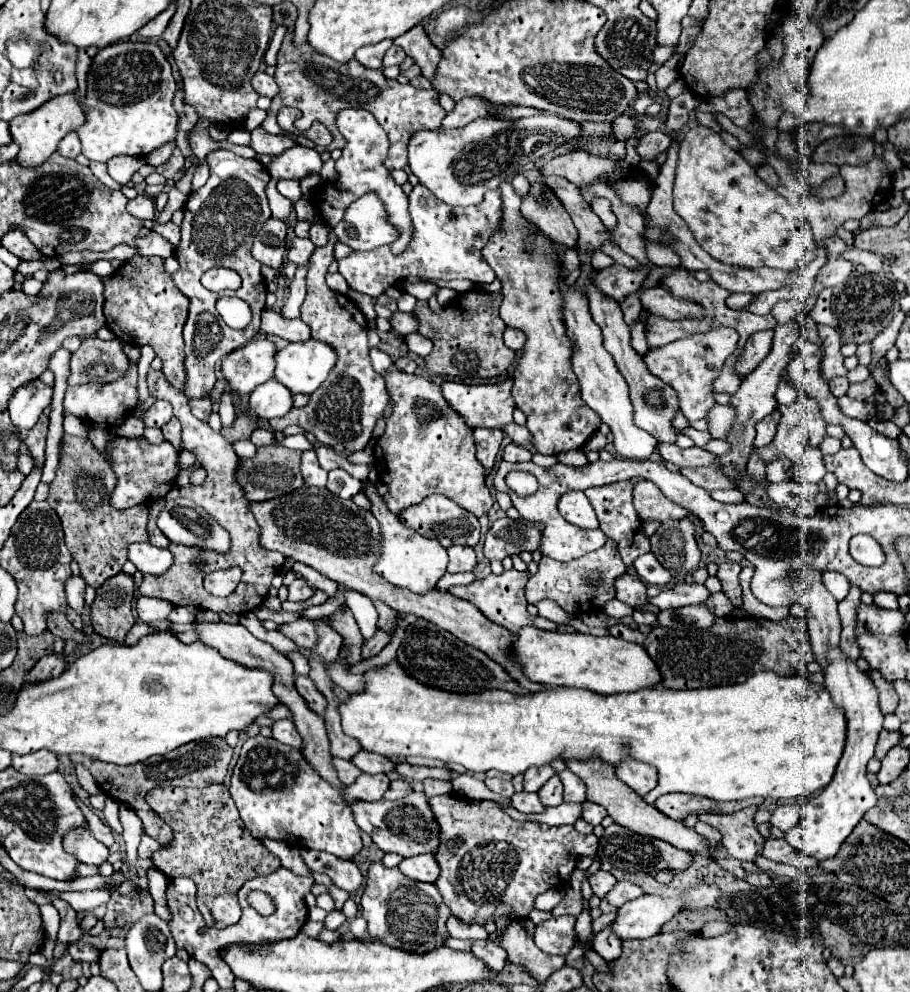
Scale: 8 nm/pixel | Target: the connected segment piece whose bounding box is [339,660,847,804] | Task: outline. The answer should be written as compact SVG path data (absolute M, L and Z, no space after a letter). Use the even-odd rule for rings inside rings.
M397 660L389 662L387 666L375 668L365 672L365 692L361 694L351 694L351 698L339 706L341 714L341 724L343 732L357 738L363 750L383 754L383 756L421 756L421 758L435 758L445 764L461 764L465 770L471 772L487 772L491 768L499 772L507 772L511 776L523 774L529 766L543 766L549 764L553 758L559 760L569 760L569 758L601 758L615 766L621 762L621 758L637 758L641 762L649 762L659 770L659 786L643 797L644 801L653 804L661 794L669 792L685 792L685 794L697 794L705 796L711 800L741 800L741 798L751 798L751 796L761 796L761 798L809 798L817 792L821 792L833 778L835 768L841 760L843 748L845 748L845 738L847 738L847 720L845 714L833 704L831 694L825 686L809 682L805 676L779 676L775 672L757 672L753 674L747 682L743 684L733 684L733 686L719 686L719 688L699 688L699 690L669 690L669 688L649 688L649 690L639 690L631 694L613 694L613 696L603 696L603 694L591 694L589 690L581 688L551 688L545 692L537 694L527 694L527 696L513 696L505 690L487 690L479 694L453 694L437 688L427 688L417 684L401 666L397 666Z

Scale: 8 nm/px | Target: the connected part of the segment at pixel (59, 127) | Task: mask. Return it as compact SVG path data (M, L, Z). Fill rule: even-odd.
M75 94L53 96L49 102L41 104L37 110L13 118L9 124L11 124L13 142L17 142L17 144L21 146L19 156L17 156L19 162L21 162L23 166L43 164L43 162L57 150L59 140L61 140L67 132L77 130L77 128L81 126L81 122L85 122L85 114L83 114L83 110L79 108L79 102L77 102Z

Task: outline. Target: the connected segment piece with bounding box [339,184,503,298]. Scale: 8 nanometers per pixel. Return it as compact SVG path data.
M417 184L409 194L409 212L413 218L413 238L403 254L395 256L389 246L381 246L371 252L353 252L339 260L339 272L347 280L349 288L371 298L385 292L387 286L401 284L407 276L431 278L431 280L453 280L467 278L475 284L489 284L495 280L495 272L483 260L483 246L501 228L501 190L487 190L485 198L467 208L451 208L441 200L433 198L429 190Z

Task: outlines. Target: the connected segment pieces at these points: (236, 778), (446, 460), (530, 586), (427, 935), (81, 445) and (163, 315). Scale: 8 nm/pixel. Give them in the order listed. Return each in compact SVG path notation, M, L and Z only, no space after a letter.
M257 734L243 744L237 766L233 768L229 792L243 824L255 838L285 840L293 846L329 852L343 860L351 860L363 848L361 830L353 820L349 804L343 802L341 792L325 782L299 750L275 738Z
M393 366L387 370L385 384L395 400L395 408L383 436L373 446L379 482L389 488L383 496L385 506L393 514L401 514L423 498L441 494L477 518L487 514L495 500L485 486L485 474L475 458L473 428L449 406L439 384L417 374L403 374Z
M605 542L605 546L601 546L595 552L589 552L577 560L571 562L557 562L551 558L541 558L539 562L539 570L529 578L525 594L527 594L527 602L535 604L539 600L553 600L557 602L565 612L569 614L583 614L587 610L601 610L609 600L615 598L615 580L619 576L623 576L627 570L627 566L619 560L617 556L617 546L613 546L613 542Z
M373 862L367 870L367 886L361 898L361 914L367 920L369 938L377 938L391 948L403 948L407 952L425 954L445 944L449 938L447 918L451 916L435 884L417 886L419 882L403 876L399 870L389 870L383 862Z
M65 434L61 444L63 444L61 460L59 460L55 480L51 482L47 502L57 512L57 516L61 518L61 526L63 526L63 532L65 532L65 546L69 548L73 560L79 564L81 576L85 578L87 584L97 588L97 586L101 586L101 582L105 582L113 574L121 572L121 568L123 568L123 564L127 560L127 546L129 544L149 540L147 530L145 530L149 514L147 514L147 508L143 504L133 506L129 510L113 510L109 506L109 494L113 492L113 486L115 486L113 470L111 470L109 462L95 450L95 446L91 444L89 438Z
M135 256L127 260L111 278L105 282L105 318L107 328L121 342L151 346L155 354L163 360L163 374L177 390L185 388L185 368L183 368L183 324L187 318L189 298L181 296L173 286L171 274L163 268L163 258L143 258Z

